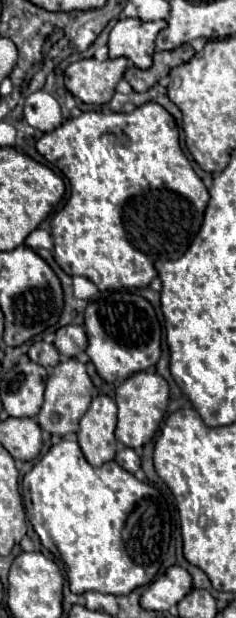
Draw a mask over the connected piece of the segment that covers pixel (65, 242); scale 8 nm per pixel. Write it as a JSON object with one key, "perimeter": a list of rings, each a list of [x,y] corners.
{"perimeter":[[[145,103],[141,107],[137,107],[133,113],[97,113],[97,111],[87,111],[77,119],[67,119],[61,127],[57,127],[51,133],[45,133],[39,141],[37,141],[37,151],[49,161],[53,163],[71,183],[71,191],[73,195],[69,197],[67,205],[51,219],[51,235],[55,241],[53,247],[53,257],[57,261],[57,265],[71,277],[81,275],[91,279],[99,291],[105,289],[133,289],[133,287],[147,287],[149,281],[153,277],[157,277],[157,271],[153,267],[153,257],[151,253],[161,253],[161,259],[179,259],[191,245],[193,237],[199,233],[199,227],[203,223],[203,213],[205,207],[209,203],[209,191],[203,185],[203,181],[197,177],[197,173],[193,171],[191,163],[187,161],[187,157],[183,155],[183,149],[179,145],[179,127],[173,119],[173,115],[161,107],[159,103]]]}

